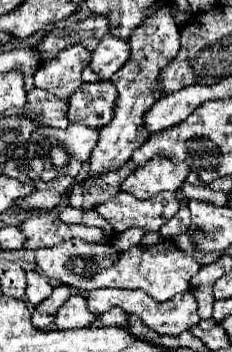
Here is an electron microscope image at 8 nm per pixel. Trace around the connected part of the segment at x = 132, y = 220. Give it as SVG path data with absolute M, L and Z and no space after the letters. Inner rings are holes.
M119 191L115 199L109 199L97 211L111 223L111 227L121 233L131 227L143 231L157 231L167 219L179 211L179 201L175 193L159 193L151 199L137 199L125 191Z

